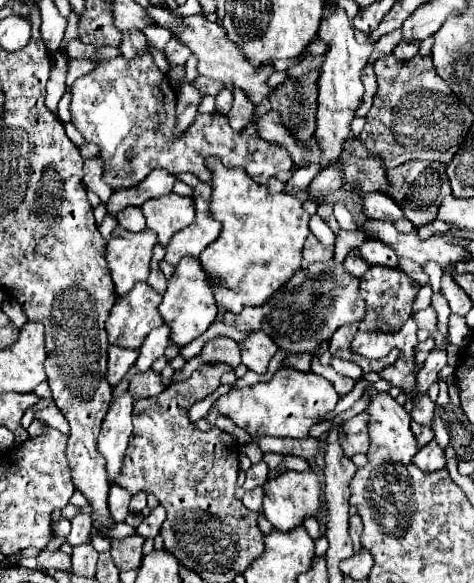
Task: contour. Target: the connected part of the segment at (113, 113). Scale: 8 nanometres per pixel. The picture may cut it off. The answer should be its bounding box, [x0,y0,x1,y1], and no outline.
[71,54,293,190]

